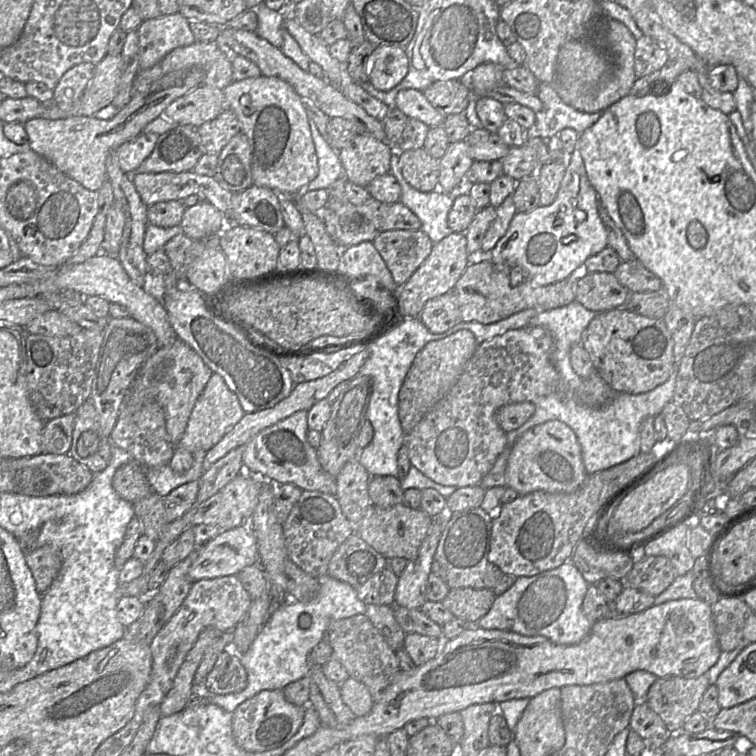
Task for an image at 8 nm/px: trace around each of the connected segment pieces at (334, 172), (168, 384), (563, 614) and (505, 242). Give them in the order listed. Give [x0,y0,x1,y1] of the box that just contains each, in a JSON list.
[[305,116,343,190],[133,339,212,445],[476,561,596,645],[488,146,608,286]]

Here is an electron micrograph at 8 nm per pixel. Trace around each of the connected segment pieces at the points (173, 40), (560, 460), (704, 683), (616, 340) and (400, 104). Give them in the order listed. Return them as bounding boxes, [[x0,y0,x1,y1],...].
[[136,12,197,69],[505,420,587,495],[641,673,709,733],[581,307,674,394],[395,89,446,128]]

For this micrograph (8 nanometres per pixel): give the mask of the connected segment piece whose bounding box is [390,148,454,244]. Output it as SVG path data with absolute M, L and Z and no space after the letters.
M393 148L390 173L401 186L400 202L410 209L420 220L421 230L435 244L452 233L448 226L448 213L453 205L454 194L439 190L421 192L410 186L399 168L399 152Z

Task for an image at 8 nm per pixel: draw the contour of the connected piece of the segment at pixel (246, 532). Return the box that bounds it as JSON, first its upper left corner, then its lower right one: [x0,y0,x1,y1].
[188,524,259,583]

